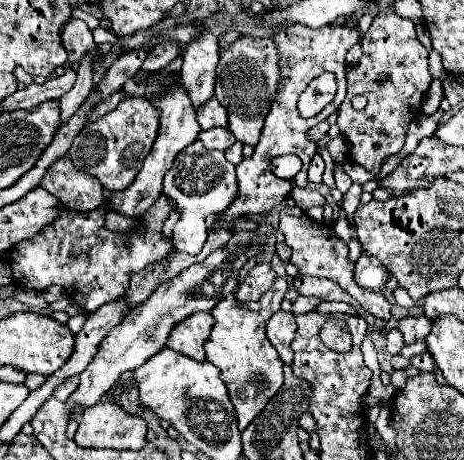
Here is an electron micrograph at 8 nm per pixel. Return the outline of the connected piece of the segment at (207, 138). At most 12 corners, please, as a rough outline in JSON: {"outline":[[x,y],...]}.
{"outline":[[227,128],[203,130],[199,138],[209,150],[227,150],[235,136]]}

